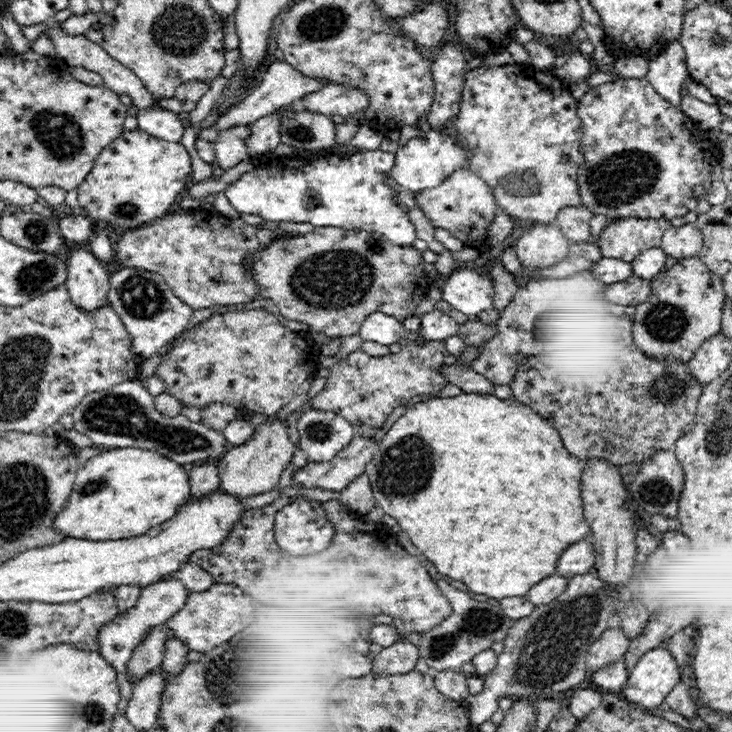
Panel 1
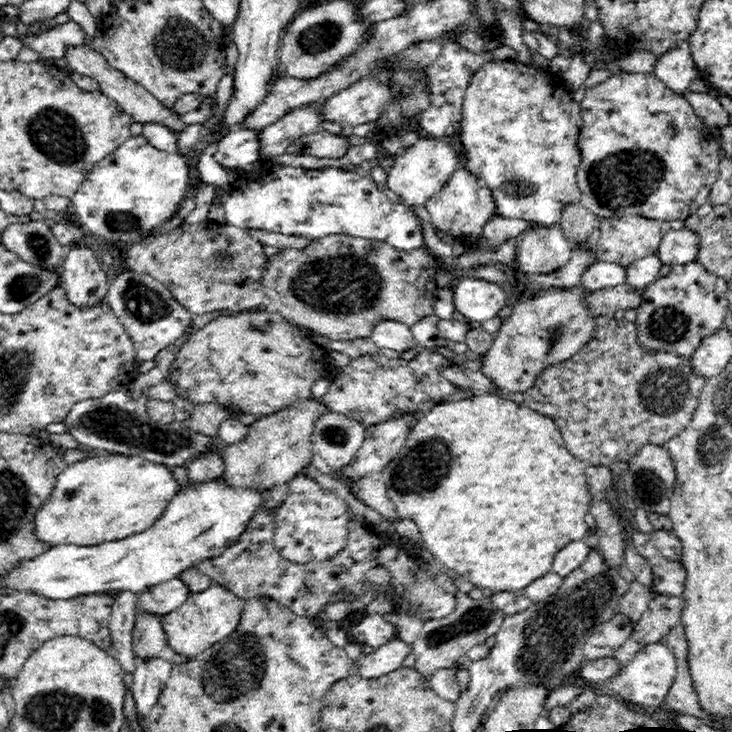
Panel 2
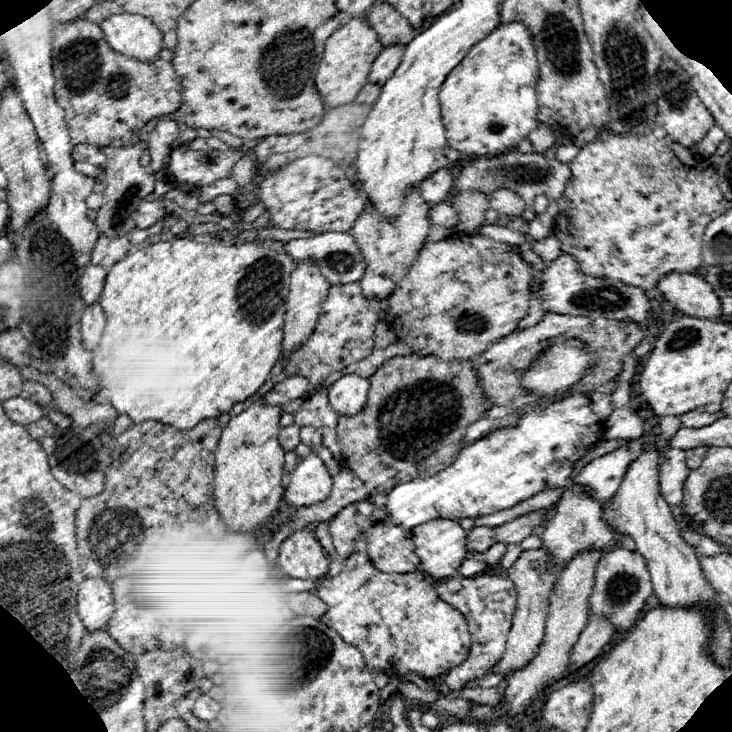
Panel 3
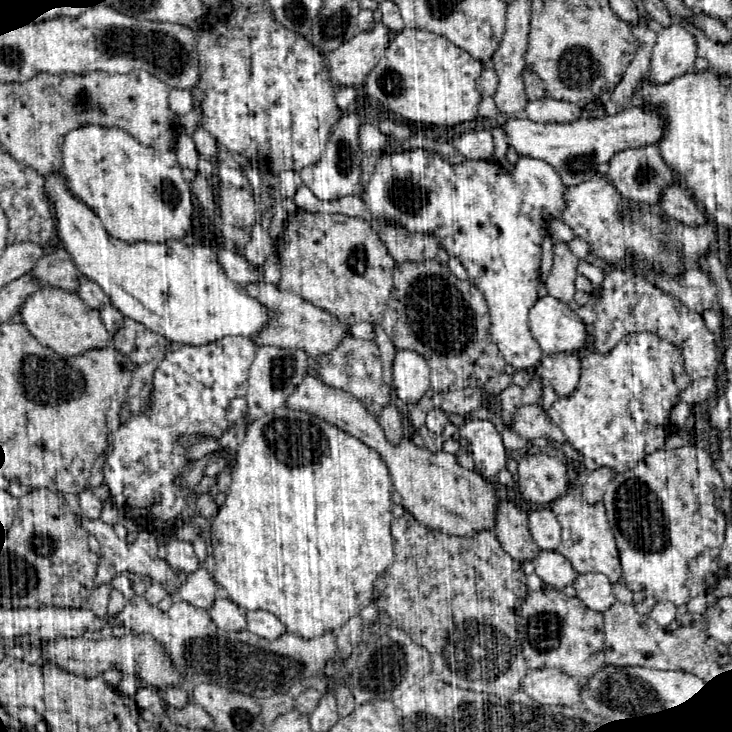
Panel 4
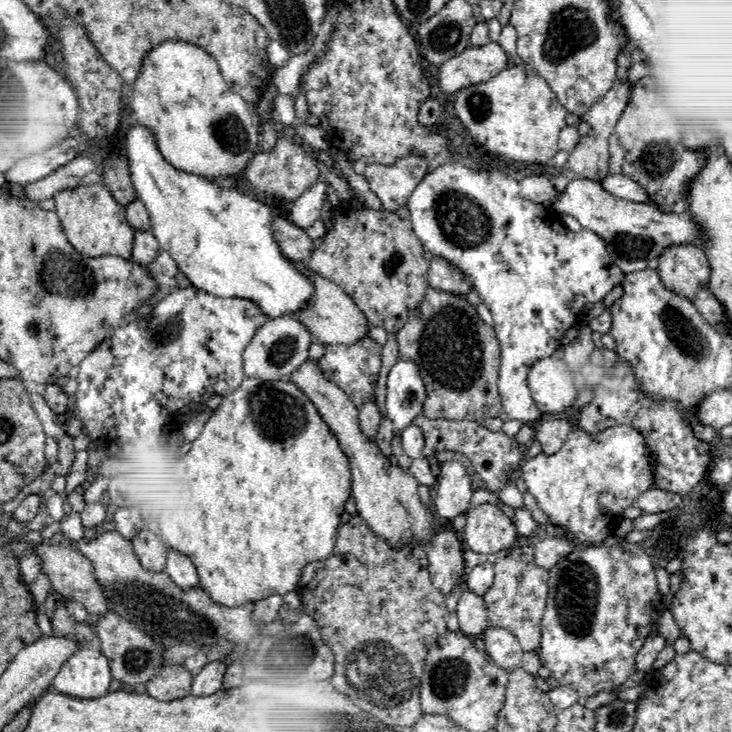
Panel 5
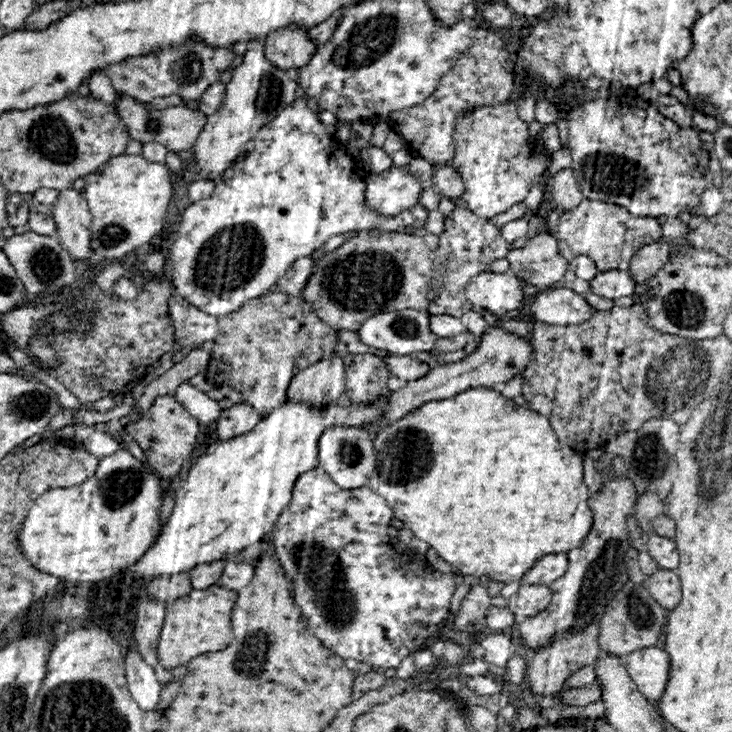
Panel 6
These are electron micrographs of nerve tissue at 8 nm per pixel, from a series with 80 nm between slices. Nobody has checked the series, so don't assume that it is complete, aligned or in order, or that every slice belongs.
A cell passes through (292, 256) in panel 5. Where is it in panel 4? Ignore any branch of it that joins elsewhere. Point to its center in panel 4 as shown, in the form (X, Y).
(238, 270)

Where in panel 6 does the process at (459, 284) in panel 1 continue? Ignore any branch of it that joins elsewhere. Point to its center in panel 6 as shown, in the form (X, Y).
(498, 293)

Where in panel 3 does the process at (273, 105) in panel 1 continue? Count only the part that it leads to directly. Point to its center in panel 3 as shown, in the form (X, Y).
(567, 615)

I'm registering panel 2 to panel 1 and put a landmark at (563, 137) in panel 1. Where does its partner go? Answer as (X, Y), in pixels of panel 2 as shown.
(570, 134)

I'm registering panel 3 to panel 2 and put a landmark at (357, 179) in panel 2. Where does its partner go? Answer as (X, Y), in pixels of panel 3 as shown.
(481, 515)

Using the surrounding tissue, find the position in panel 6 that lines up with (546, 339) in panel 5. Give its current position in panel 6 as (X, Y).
(354, 184)

